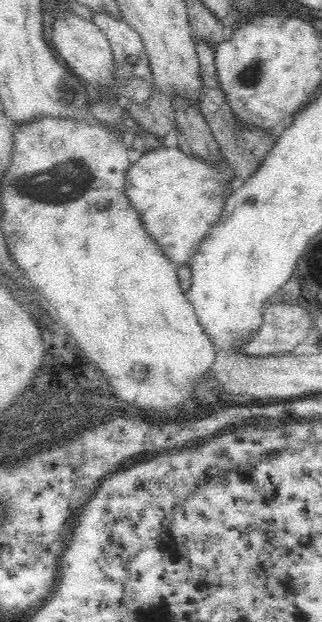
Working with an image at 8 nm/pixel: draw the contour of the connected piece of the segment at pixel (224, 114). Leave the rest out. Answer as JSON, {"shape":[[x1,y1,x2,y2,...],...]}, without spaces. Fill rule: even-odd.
{"shape":[[196,38,195,40,197,40,196,50,204,83,204,92,200,95,201,115,209,124,213,137,220,145,220,150,224,155,227,165,231,166,234,170,233,173,237,184,243,183,251,176,254,176,256,171,259,171,259,167,265,163,265,158,275,145,278,137,275,137,271,130,253,128,253,125,250,125,250,123,242,123,242,119,235,114,235,110,227,102,226,93,220,88,219,76,216,75,215,52,213,48,207,42,203,42,203,40]]}

